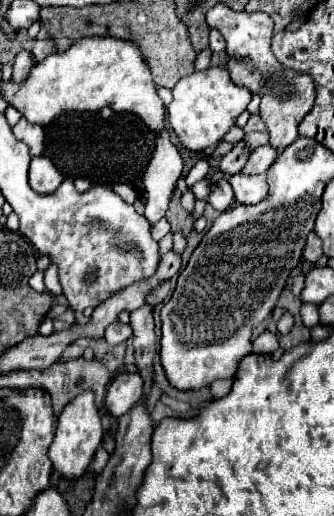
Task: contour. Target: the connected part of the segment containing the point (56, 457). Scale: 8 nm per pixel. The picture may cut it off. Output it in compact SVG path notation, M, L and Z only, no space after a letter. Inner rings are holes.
M81 391L69 405L63 407L63 411L57 419L57 433L55 433L55 439L49 447L49 459L53 461L53 467L63 477L77 479L85 473L101 439L103 439L103 425L101 425L101 411L95 405L95 393Z

